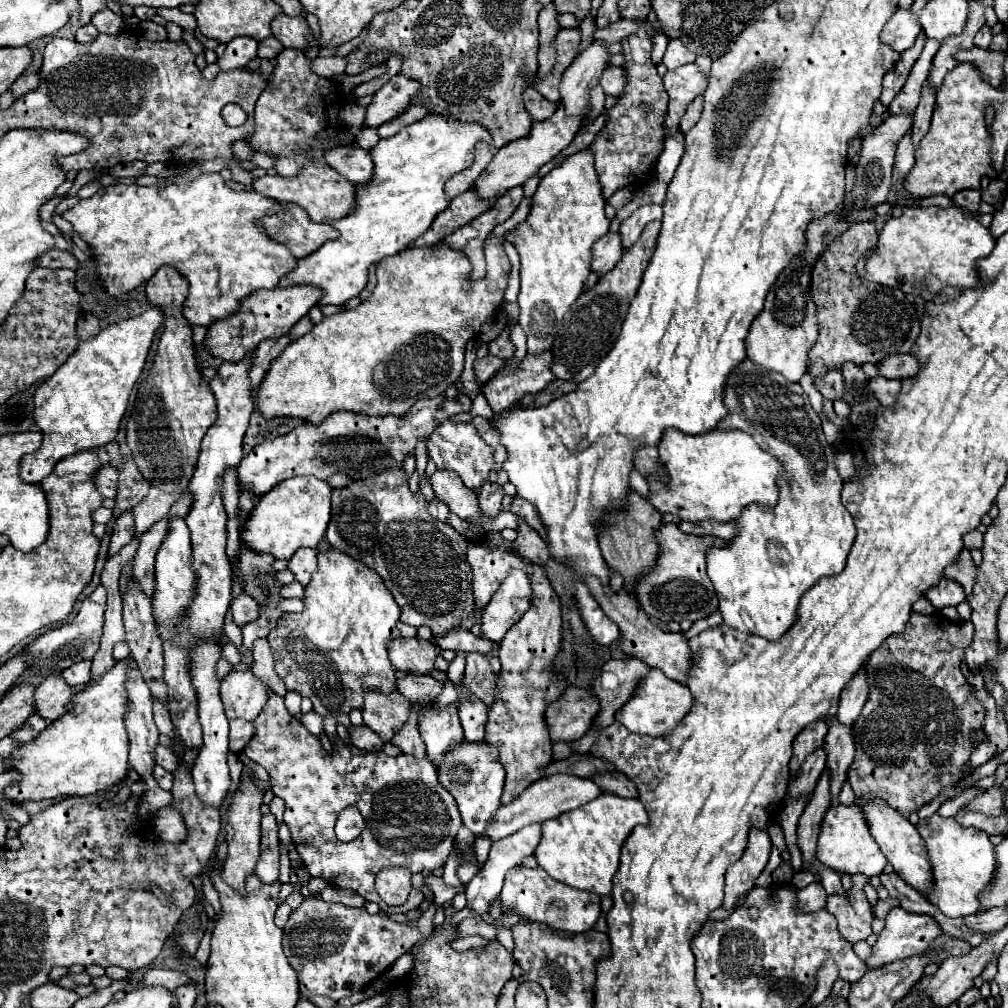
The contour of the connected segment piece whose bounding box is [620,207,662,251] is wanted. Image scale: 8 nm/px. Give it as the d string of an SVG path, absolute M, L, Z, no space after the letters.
M640 207L626 221L622 221L620 237L622 237L624 251L628 251L638 241L646 223L650 223L654 219L662 219L662 209L660 207Z

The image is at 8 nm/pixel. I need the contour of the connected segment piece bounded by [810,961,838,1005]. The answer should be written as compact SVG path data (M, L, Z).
M826 961L817 973L816 990L810 998L811 1005L818 1005L828 997L834 981L838 979L838 968L833 961Z

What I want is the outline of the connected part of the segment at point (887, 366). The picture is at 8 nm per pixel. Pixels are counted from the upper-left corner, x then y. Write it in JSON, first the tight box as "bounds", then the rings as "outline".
{"bounds":[876,353,920,379],"outline":[[[910,353],[908,355],[896,355],[896,357],[888,357],[886,361],[882,361],[880,365],[876,365],[880,375],[884,377],[890,377],[890,379],[906,379],[906,377],[912,377],[918,373],[920,365],[918,365],[918,359],[912,357]]]}

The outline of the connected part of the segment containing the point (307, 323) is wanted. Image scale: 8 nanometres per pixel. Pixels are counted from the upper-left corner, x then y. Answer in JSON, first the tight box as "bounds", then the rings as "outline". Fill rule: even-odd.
{"bounds":[289,316,314,340],"outline":[[[305,316],[300,319],[294,327],[290,330],[289,335],[292,340],[296,340],[308,332],[310,332],[313,328],[314,324],[311,322],[309,316]]]}

